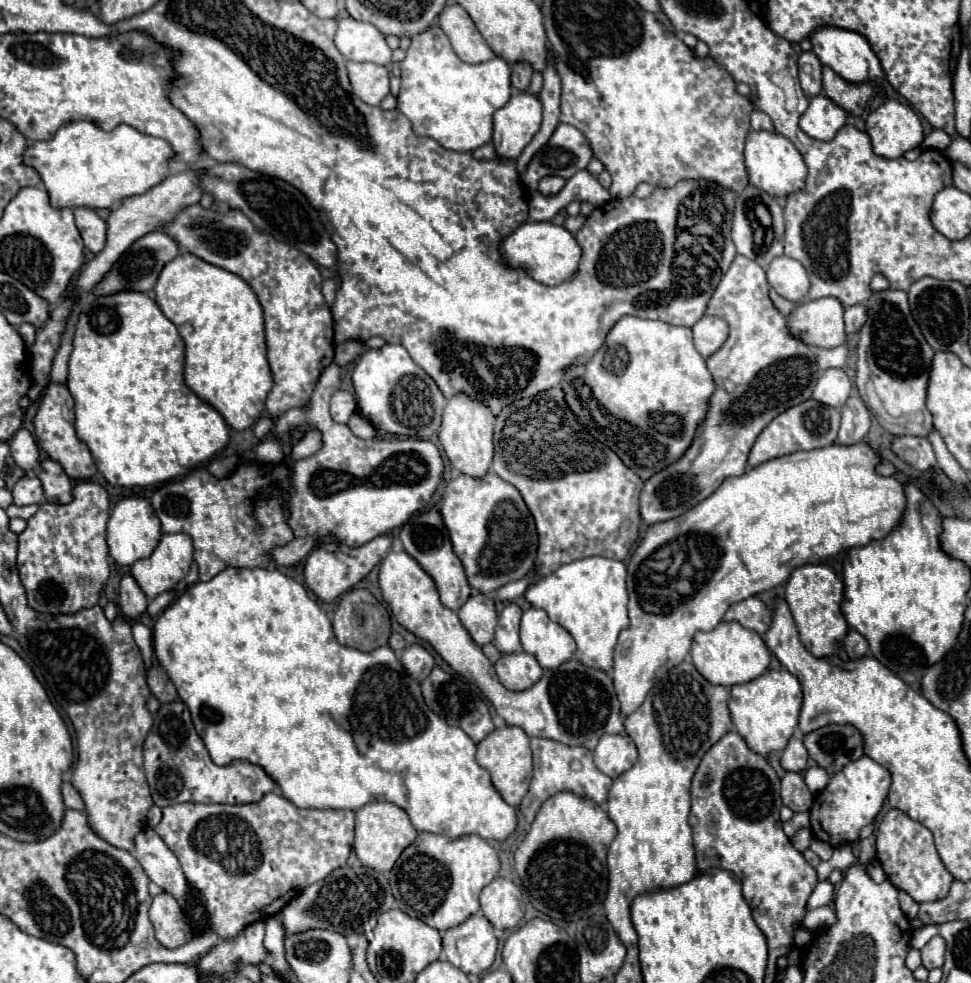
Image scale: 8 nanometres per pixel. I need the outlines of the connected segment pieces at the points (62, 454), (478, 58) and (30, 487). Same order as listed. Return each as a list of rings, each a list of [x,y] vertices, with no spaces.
[[[50,381],[40,397],[38,411],[34,415],[34,433],[38,437],[40,447],[48,453],[48,457],[62,465],[66,475],[74,481],[84,481],[96,475],[96,465],[90,455],[90,449],[76,437],[74,431],[74,399],[66,387],[66,383]]]
[[[450,5],[438,17],[442,31],[448,35],[456,55],[466,63],[484,63],[494,59],[496,53],[478,33],[474,21],[460,5]]]
[[[38,477],[20,479],[12,489],[12,497],[14,497],[14,505],[32,505],[32,503],[42,505],[46,501]]]

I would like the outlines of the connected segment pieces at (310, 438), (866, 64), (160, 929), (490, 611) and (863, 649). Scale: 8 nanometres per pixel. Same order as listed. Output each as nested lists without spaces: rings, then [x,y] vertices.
[[[310,429],[310,431],[306,431],[306,435],[292,447],[292,451],[290,451],[290,459],[292,459],[292,461],[306,459],[306,457],[314,455],[314,451],[318,451],[318,447],[322,447],[320,435],[318,435],[318,431]]]
[[[824,25],[824,27],[816,27],[810,33],[810,41],[812,41],[812,51],[816,47],[818,59],[824,65],[828,65],[830,69],[834,69],[838,75],[842,75],[844,79],[850,79],[850,83],[862,83],[862,81],[870,79],[872,85],[878,85],[882,81],[884,73],[882,73],[880,61],[878,61],[876,53],[872,51],[872,47],[868,45],[868,41],[866,41],[864,35],[860,35],[856,31]]]
[[[168,893],[156,895],[148,915],[154,925],[156,939],[164,947],[180,947],[192,939],[192,929],[188,925],[188,919],[172,895]]]
[[[474,593],[460,607],[458,617],[478,645],[492,641],[494,627],[498,623],[498,613],[496,613],[492,597],[484,595],[484,593]]]
[[[850,629],[844,639],[844,649],[846,649],[848,657],[852,661],[856,661],[856,659],[862,659],[864,655],[868,655],[868,641],[862,635],[858,635],[858,631]]]

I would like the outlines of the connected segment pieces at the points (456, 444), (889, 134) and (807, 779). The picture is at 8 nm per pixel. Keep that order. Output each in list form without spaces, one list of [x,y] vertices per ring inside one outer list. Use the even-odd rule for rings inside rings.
[[[456,393],[446,401],[444,413],[442,413],[442,427],[440,427],[440,443],[452,461],[452,465],[466,473],[466,475],[486,475],[486,471],[492,465],[494,455],[494,415],[486,403],[480,403],[466,393]]]
[[[886,99],[868,115],[866,133],[872,139],[874,153],[886,155],[888,159],[902,157],[924,139],[922,123],[914,109],[896,99]]]
[[[812,767],[812,769],[808,769],[808,771],[804,773],[804,783],[806,783],[806,787],[808,787],[814,795],[826,787],[828,779],[830,779],[830,777],[826,775],[826,771],[822,771],[822,767]]]

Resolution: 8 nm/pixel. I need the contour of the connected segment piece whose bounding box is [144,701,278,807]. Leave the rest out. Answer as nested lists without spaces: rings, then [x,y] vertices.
[[[172,701],[160,705],[154,725],[144,739],[144,769],[152,791],[152,799],[158,807],[168,807],[174,803],[258,803],[266,793],[276,791],[274,779],[260,767],[248,761],[232,761],[230,765],[216,765],[200,735],[196,733],[190,711],[182,701]]]

